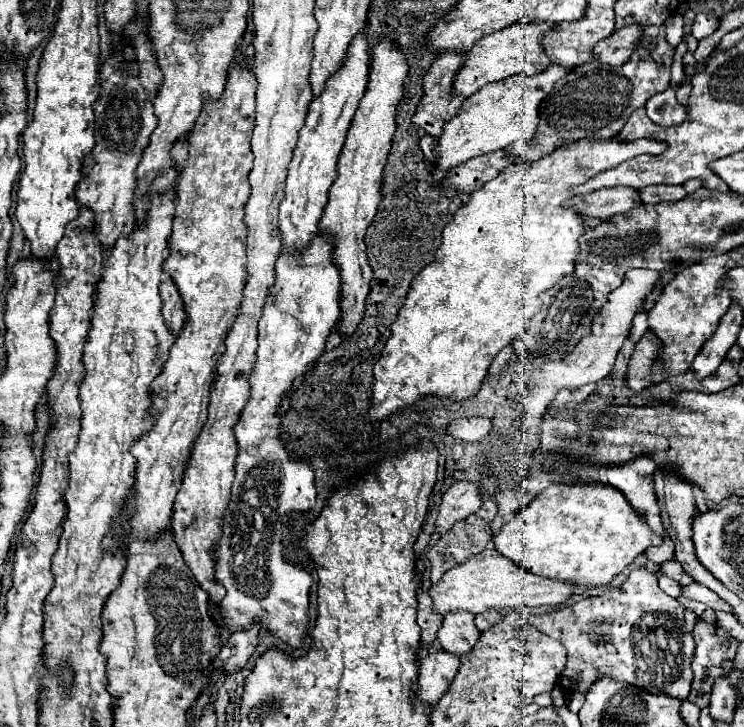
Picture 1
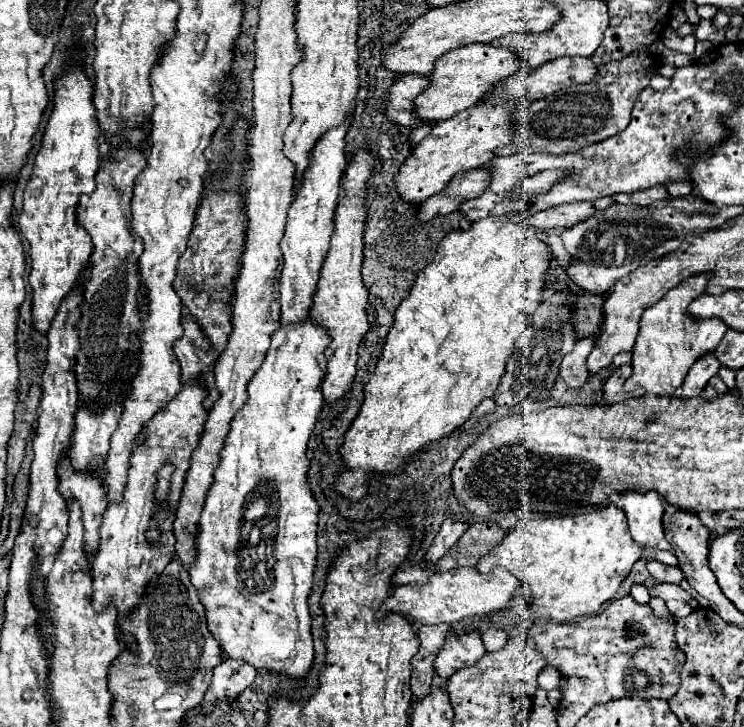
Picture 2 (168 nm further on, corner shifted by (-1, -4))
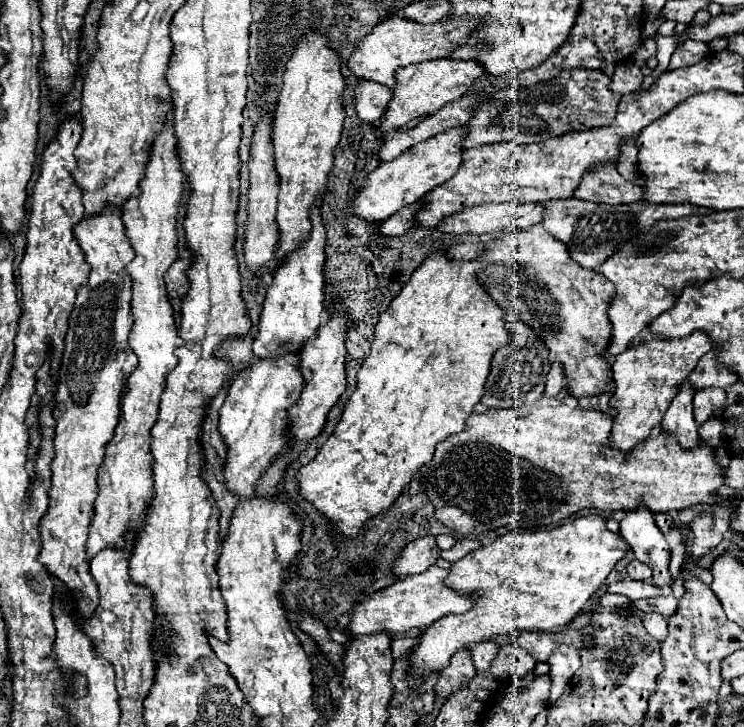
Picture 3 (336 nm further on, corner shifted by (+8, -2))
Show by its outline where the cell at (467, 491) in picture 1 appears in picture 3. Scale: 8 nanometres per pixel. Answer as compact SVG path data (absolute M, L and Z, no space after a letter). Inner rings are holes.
M432 535L420 537L404 547L402 557L394 563L394 573L396 575L422 573L426 567L430 567L438 561L438 553L440 553L440 549Z

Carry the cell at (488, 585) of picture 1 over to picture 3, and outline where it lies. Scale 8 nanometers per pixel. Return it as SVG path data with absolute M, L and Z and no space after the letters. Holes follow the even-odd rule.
M438 565L428 567L420 575L408 575L404 579L398 579L386 589L380 589L372 593L368 599L364 599L354 613L350 615L348 631L352 635L370 635L370 633L404 633L412 627L428 627L434 621L446 617L448 613L466 613L472 609L472 599L460 595L444 585L446 575L450 569L440 569Z

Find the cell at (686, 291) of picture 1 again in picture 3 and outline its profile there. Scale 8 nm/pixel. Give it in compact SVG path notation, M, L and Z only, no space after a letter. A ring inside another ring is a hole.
M650 325L644 327L638 337L630 343L630 347L614 357L614 365L612 365L612 379L616 383L616 391L612 395L610 405L618 409L618 417L612 429L612 437L610 437L610 445L614 445L614 449L620 451L630 451L634 445L638 445L640 441L644 441L646 437L650 437L652 429L662 421L678 385L694 371L698 359L708 353L712 349L712 339L708 333L704 331L694 331L692 335L684 337L684 339L660 339L650 331Z

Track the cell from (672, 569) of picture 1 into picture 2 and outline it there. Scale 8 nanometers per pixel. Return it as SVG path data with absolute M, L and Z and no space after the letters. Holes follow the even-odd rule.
M647 561L647 571L661 583L681 583L683 573L679 567L669 567L659 561Z

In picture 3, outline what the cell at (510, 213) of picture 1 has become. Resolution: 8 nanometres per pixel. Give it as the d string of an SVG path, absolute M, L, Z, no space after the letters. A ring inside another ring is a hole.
M438 251L412 273L400 295L380 315L370 355L358 371L356 393L350 395L342 421L322 445L316 459L298 473L302 495L314 503L344 537L356 537L364 521L388 509L394 499L408 489L408 483L408 494L418 494L420 478L414 473L432 459L434 447L442 439L464 431L468 415L474 405L480 403L492 355L510 339L506 331L506 311L490 297L476 277L484 269L486 265L482 261L450 259L446 253Z

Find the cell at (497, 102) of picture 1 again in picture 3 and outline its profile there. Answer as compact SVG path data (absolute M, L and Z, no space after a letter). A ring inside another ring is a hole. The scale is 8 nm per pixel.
M462 125L446 129L430 139L406 149L396 159L382 163L378 169L374 169L366 177L366 185L354 199L354 213L358 213L358 217L368 219L368 221L384 221L390 215L394 215L396 211L400 211L402 207L422 199L424 193L432 191L434 187L442 185L444 181L454 177L454 173L462 165L462 151L464 151L462 137L466 137L466 133L468 133L468 129Z

